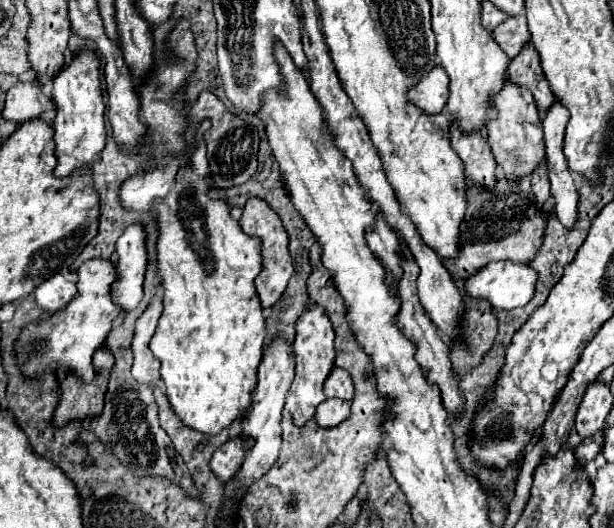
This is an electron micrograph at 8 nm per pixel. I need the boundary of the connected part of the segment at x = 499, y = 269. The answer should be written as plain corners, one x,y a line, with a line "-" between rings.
490,262
482,270
478,270
474,276
470,276
464,282
462,292
470,298
486,300
492,306
492,314
500,310
514,310
520,306
526,306
534,296
534,284
536,284
536,272
530,270
526,264
514,264
514,262

